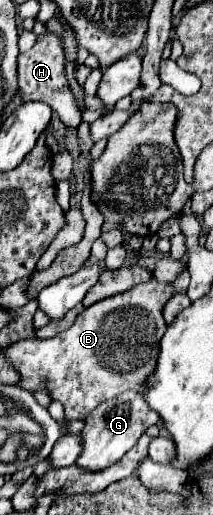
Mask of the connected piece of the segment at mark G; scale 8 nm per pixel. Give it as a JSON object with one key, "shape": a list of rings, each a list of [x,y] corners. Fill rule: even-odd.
{"shape":[[[124,392],[118,398],[112,398],[104,404],[100,404],[96,410],[92,410],[86,416],[86,426],[82,430],[82,440],[84,440],[84,452],[76,460],[78,466],[86,470],[102,470],[114,462],[118,462],[146,432],[148,426],[158,424],[160,414],[156,414],[152,408],[146,406],[142,394],[132,394]]]}

